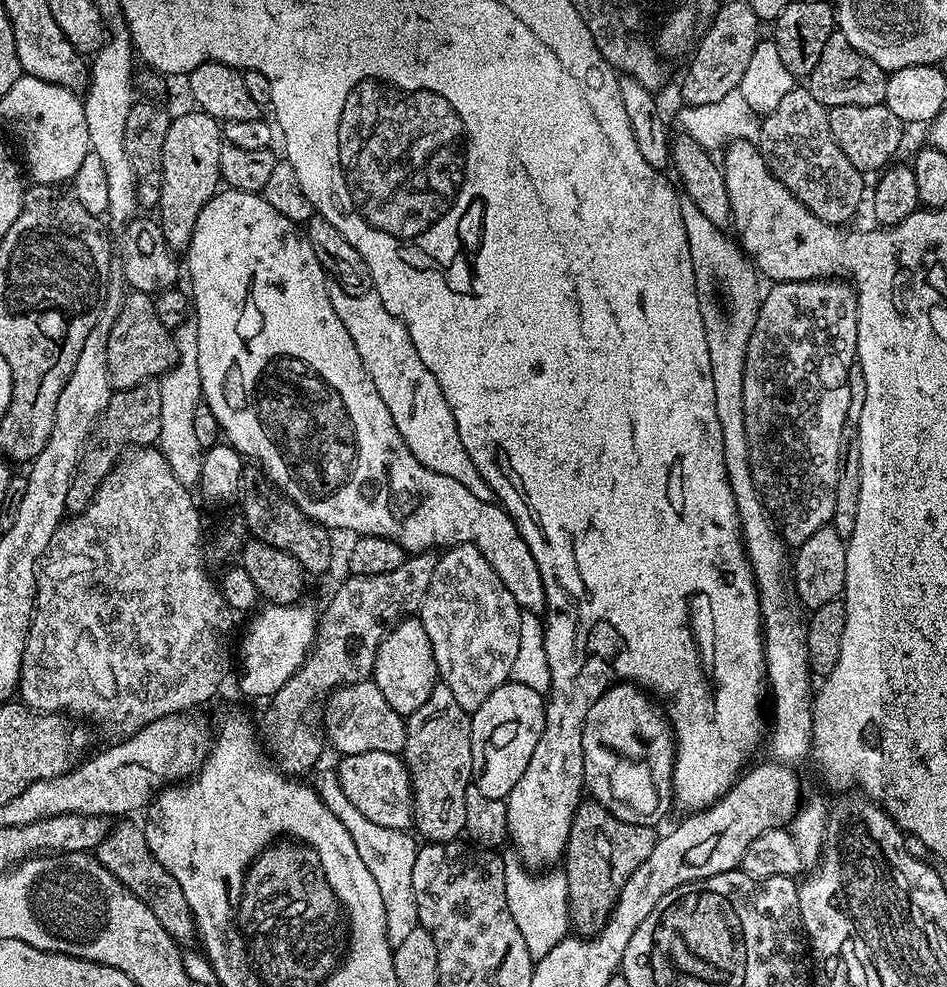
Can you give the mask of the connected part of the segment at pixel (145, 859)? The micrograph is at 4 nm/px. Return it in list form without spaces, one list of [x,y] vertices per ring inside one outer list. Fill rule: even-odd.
[[[124,818],[109,827],[108,837],[94,850],[96,859],[102,862],[102,866],[106,866],[106,870],[110,870],[110,874],[114,874],[114,878],[118,878],[118,882],[122,882],[122,886],[126,886],[138,899],[146,902],[150,910],[154,910],[154,918],[162,922],[173,940],[183,942],[193,939],[192,911],[186,906],[182,888],[178,882],[174,882],[174,874],[170,874],[170,870],[166,870],[166,866],[154,858],[144,837],[144,828],[132,820],[135,819]]]

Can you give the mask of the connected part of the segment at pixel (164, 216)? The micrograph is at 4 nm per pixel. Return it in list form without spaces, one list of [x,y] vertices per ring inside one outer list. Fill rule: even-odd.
[[[199,110],[184,112],[180,117],[173,119],[168,126],[166,142],[162,146],[162,194],[158,205],[158,223],[162,234],[166,238],[168,247],[173,250],[187,249],[190,238],[194,234],[194,226],[198,222],[198,214],[202,214],[202,206],[211,196],[216,195],[221,187],[220,178],[220,146],[222,143],[221,121],[214,119],[210,114]]]

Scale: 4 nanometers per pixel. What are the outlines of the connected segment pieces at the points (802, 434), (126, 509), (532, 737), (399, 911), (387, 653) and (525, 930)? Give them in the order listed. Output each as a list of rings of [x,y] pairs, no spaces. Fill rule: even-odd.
[[[840,278],[823,280],[799,280],[785,284],[773,283],[772,288],[763,293],[758,318],[754,322],[754,334],[750,334],[750,346],[746,350],[746,370],[744,371],[744,417],[746,418],[746,438],[750,446],[750,466],[756,489],[764,500],[774,521],[778,535],[785,545],[798,546],[814,534],[814,530],[822,530],[832,523],[834,514],[834,490],[840,477],[840,443],[844,440],[844,426],[849,423],[847,410],[850,406],[850,388],[847,385],[847,374],[852,364],[857,363],[856,343],[858,342],[858,310],[856,309],[856,290],[851,283]]]
[[[140,446],[135,450],[129,451],[117,463],[116,467],[102,483],[98,486],[98,490],[92,496],[92,501],[85,506],[81,512],[69,515],[58,526],[58,530],[54,530],[54,538],[50,538],[50,542],[46,546],[44,555],[40,557],[40,566],[36,574],[36,605],[32,611],[32,621],[30,622],[30,630],[26,638],[26,650],[22,654],[22,670],[20,671],[20,686],[18,689],[19,699],[28,707],[29,710],[45,713],[54,712],[57,714],[67,714],[69,717],[77,718],[76,716],[85,716],[88,720],[93,720],[96,724],[113,724],[116,728],[121,728],[121,733],[131,734],[140,732],[147,724],[154,722],[163,716],[175,716],[178,712],[186,712],[196,710],[199,704],[204,704],[216,691],[220,688],[220,683],[228,676],[228,671],[232,668],[232,616],[234,617],[233,609],[229,608],[228,603],[224,601],[224,596],[220,593],[219,587],[208,577],[208,572],[204,569],[204,564],[200,561],[200,512],[196,509],[197,501],[192,501],[193,493],[187,487],[180,484],[178,478],[171,472],[166,458],[156,446]]]
[[[507,683],[498,686],[478,710],[471,713],[472,717],[472,775],[474,787],[482,790],[486,798],[504,800],[514,790],[514,782],[522,778],[522,773],[530,763],[530,754],[534,754],[534,746],[538,746],[545,739],[544,722],[546,723],[546,700],[538,690],[530,690],[530,686]]]
[[[335,767],[323,768],[315,773],[316,793],[322,798],[322,802],[326,802],[334,818],[338,818],[338,822],[342,822],[342,826],[350,830],[350,838],[354,838],[354,846],[358,846],[358,854],[362,857],[362,862],[366,862],[366,870],[374,874],[374,882],[378,882],[378,891],[382,894],[382,906],[386,906],[386,934],[394,946],[404,941],[410,935],[410,930],[418,927],[420,922],[418,906],[414,902],[414,858],[418,851],[417,837],[407,831],[399,832],[393,828],[378,826],[378,822],[370,822],[370,818],[366,818],[366,814],[361,814],[350,802],[350,798],[342,794],[342,782],[338,782]]]
[[[404,618],[387,629],[378,646],[376,665],[372,671],[378,690],[382,690],[382,698],[394,706],[399,716],[407,718],[434,690],[438,682],[436,663],[434,662],[434,646],[430,646],[430,634],[426,634],[426,626],[418,618]]]
[[[505,849],[502,858],[506,874],[506,902],[510,914],[513,915],[514,922],[525,939],[526,950],[529,951],[532,960],[541,960],[558,942],[564,940],[570,930],[566,880],[560,872],[531,872],[520,860],[515,849]]]

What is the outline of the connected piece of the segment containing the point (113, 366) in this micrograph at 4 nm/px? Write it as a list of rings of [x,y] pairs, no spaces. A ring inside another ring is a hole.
[[[129,291],[106,342],[106,366],[113,389],[133,388],[143,380],[160,378],[176,365],[176,360],[175,338],[166,326],[162,326],[155,299],[146,292]]]

